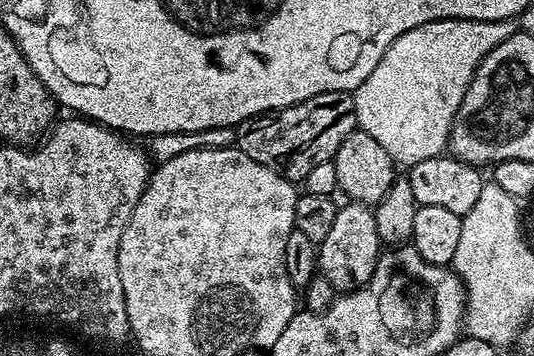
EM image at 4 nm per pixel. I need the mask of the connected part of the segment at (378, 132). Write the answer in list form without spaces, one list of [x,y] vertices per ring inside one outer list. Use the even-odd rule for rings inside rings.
[[[443,18],[402,32],[386,48],[378,68],[354,91],[357,127],[374,136],[401,167],[441,157],[448,150],[452,121],[478,64],[517,30],[512,20]]]

